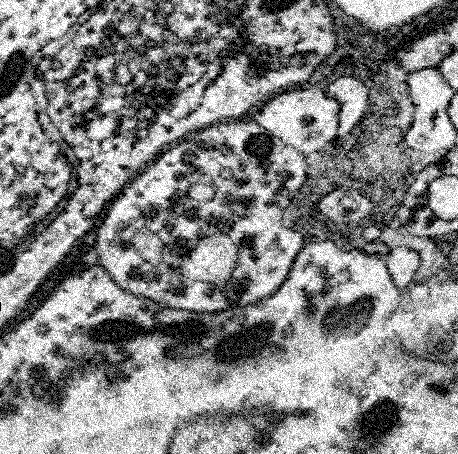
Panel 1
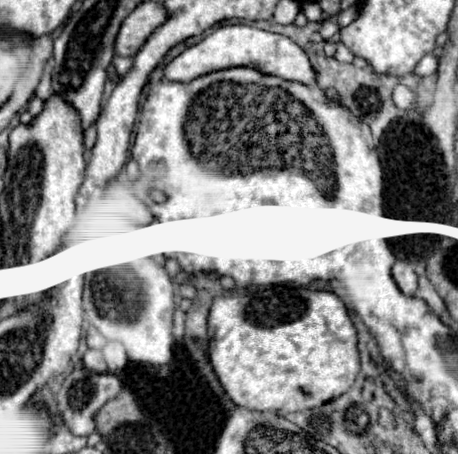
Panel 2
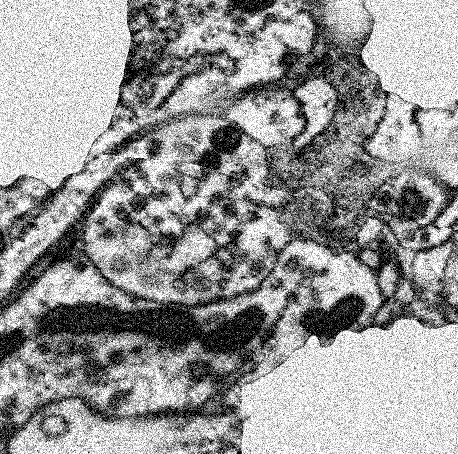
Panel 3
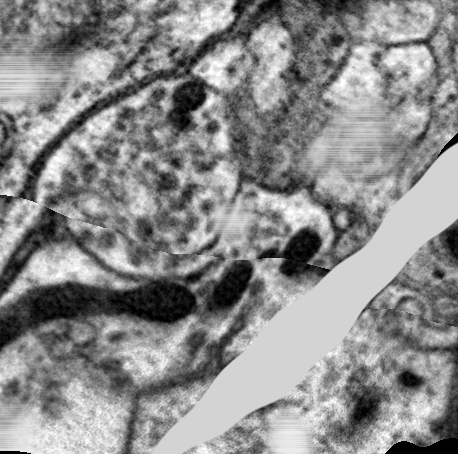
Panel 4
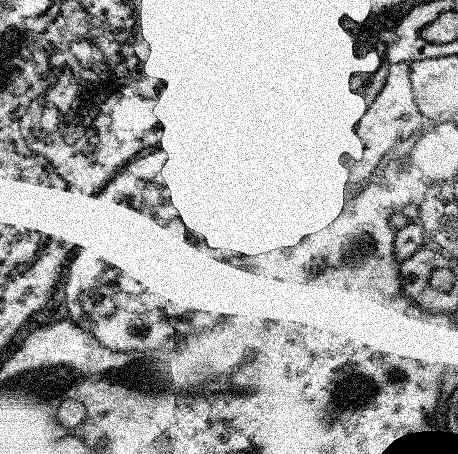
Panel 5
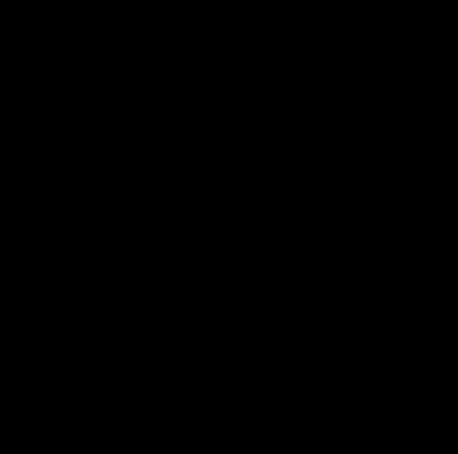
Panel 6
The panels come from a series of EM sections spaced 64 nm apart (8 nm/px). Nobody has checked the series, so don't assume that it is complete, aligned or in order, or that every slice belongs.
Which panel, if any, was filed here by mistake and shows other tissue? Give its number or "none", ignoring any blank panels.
2

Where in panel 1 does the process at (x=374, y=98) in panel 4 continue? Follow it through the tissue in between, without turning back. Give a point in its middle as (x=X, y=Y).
(x=432, y=130)

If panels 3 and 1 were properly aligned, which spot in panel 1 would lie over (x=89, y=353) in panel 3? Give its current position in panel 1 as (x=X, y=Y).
(x=109, y=364)

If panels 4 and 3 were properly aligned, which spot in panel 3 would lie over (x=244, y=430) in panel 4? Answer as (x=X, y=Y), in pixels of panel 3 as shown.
(x=216, y=428)

